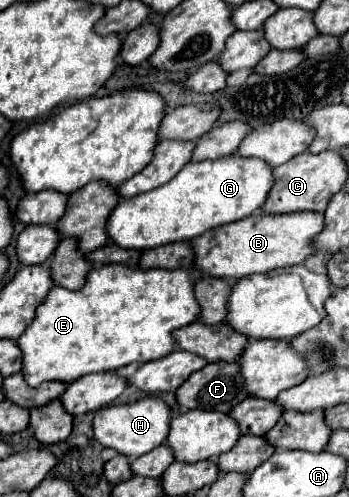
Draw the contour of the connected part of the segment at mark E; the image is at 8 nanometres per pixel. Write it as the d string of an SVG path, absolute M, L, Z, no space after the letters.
M99 265L89 271L81 289L69 291L53 287L43 303L37 307L33 321L27 325L17 345L23 353L23 379L29 387L47 381L73 383L89 373L115 371L131 363L147 363L169 355L175 347L171 333L193 323L199 315L199 305L193 297L193 267L189 269L131 269L125 265Z

